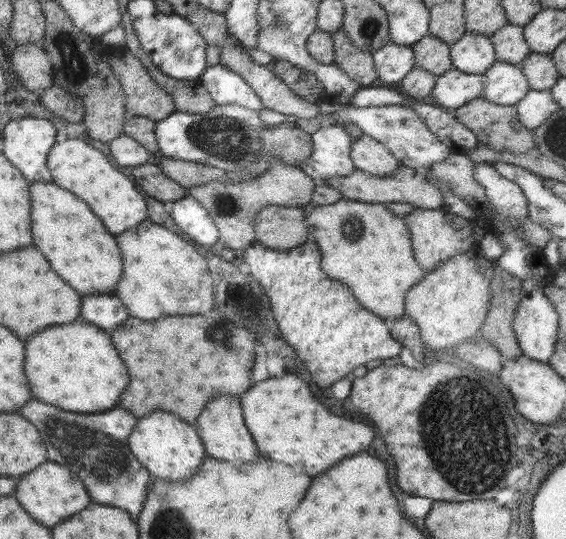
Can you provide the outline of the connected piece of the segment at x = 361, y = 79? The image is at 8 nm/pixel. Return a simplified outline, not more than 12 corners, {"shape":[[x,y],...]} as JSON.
{"shape":[[333,32],[333,64],[361,87],[378,84],[371,53]]}

